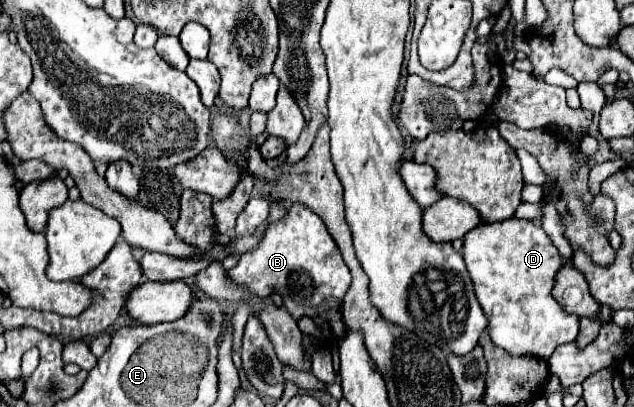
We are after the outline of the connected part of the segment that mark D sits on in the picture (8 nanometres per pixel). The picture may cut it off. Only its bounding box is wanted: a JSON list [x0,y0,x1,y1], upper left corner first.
[463,218,579,360]

